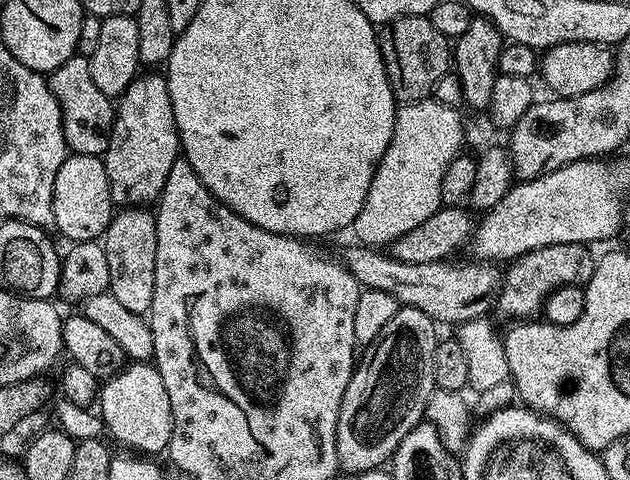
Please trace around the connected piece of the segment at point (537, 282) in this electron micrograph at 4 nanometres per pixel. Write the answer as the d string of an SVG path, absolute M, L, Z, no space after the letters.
M583 243L547 245L512 260L503 271L501 291L495 304L496 314L508 321L529 321L540 316L552 291L567 285L579 287L588 283L595 266L595 255L589 251L592 250Z

